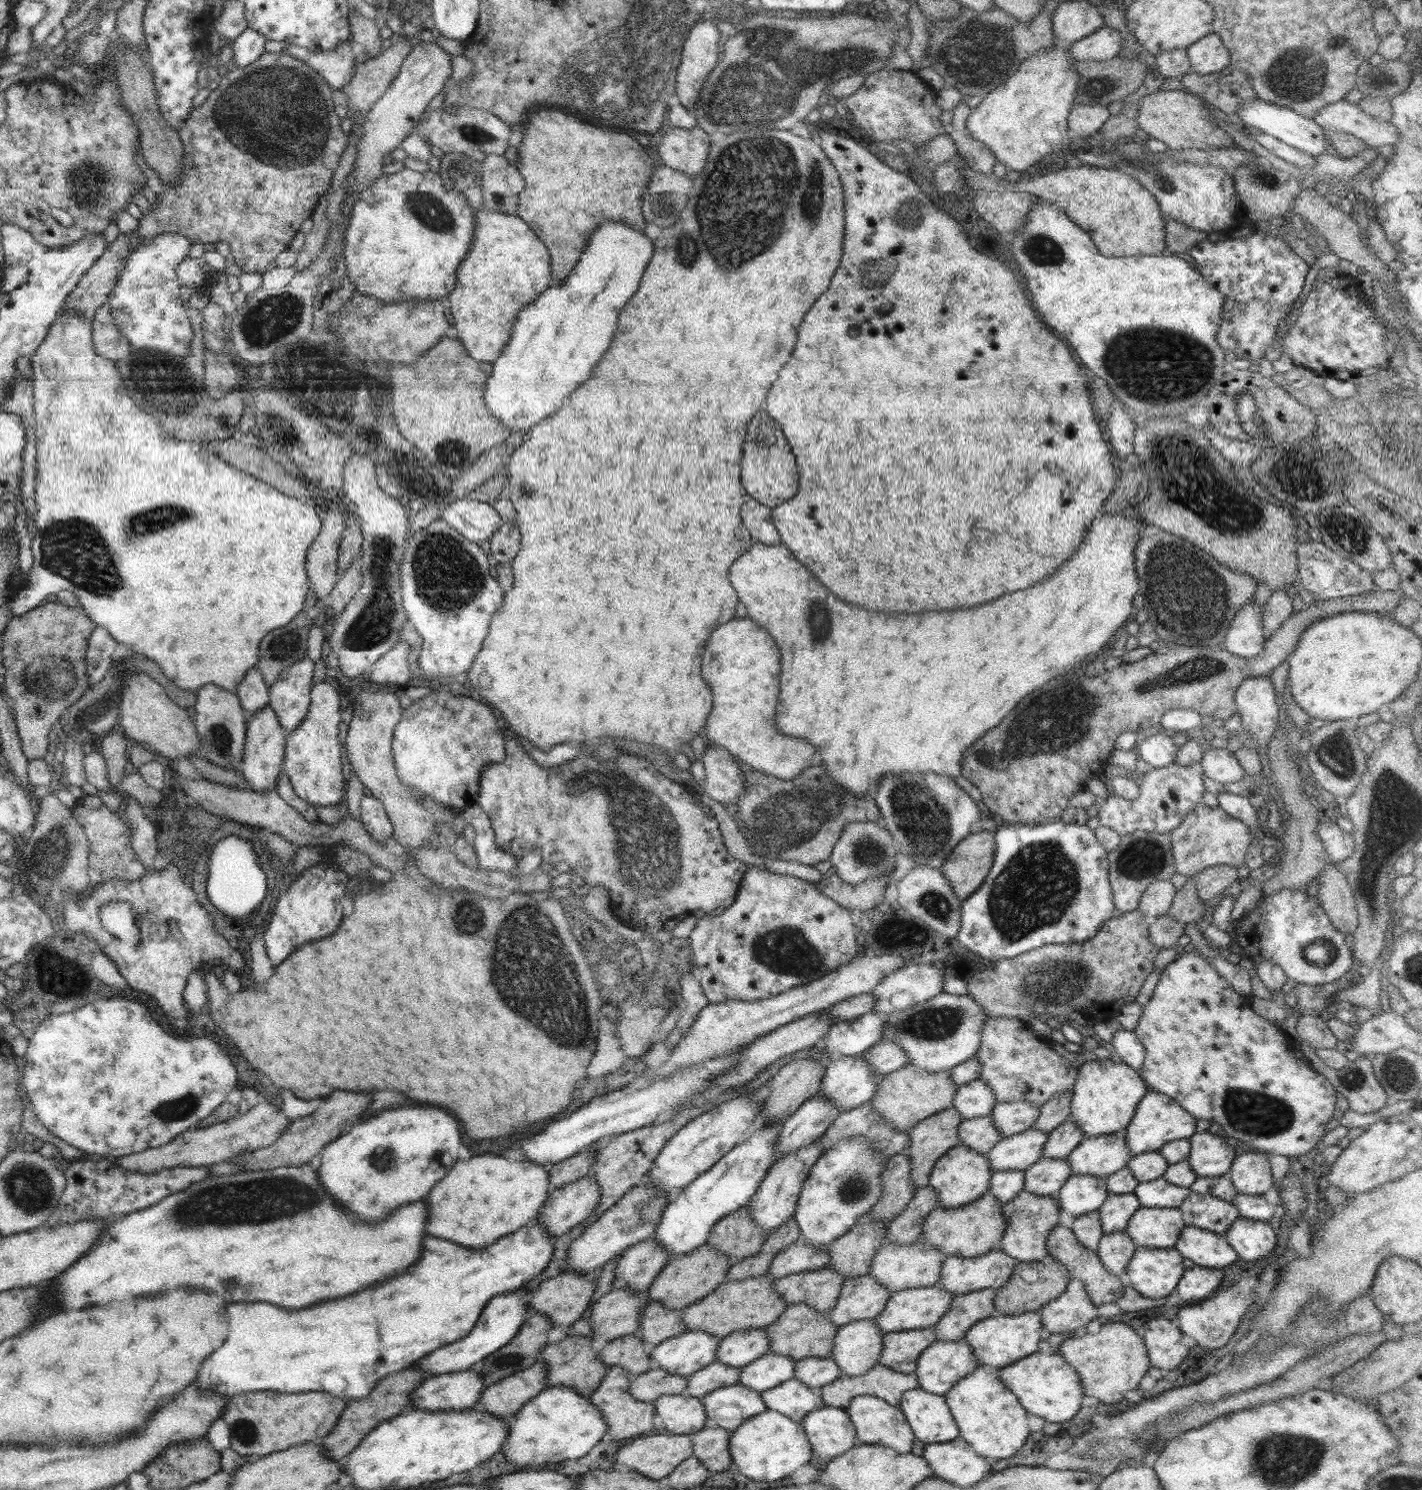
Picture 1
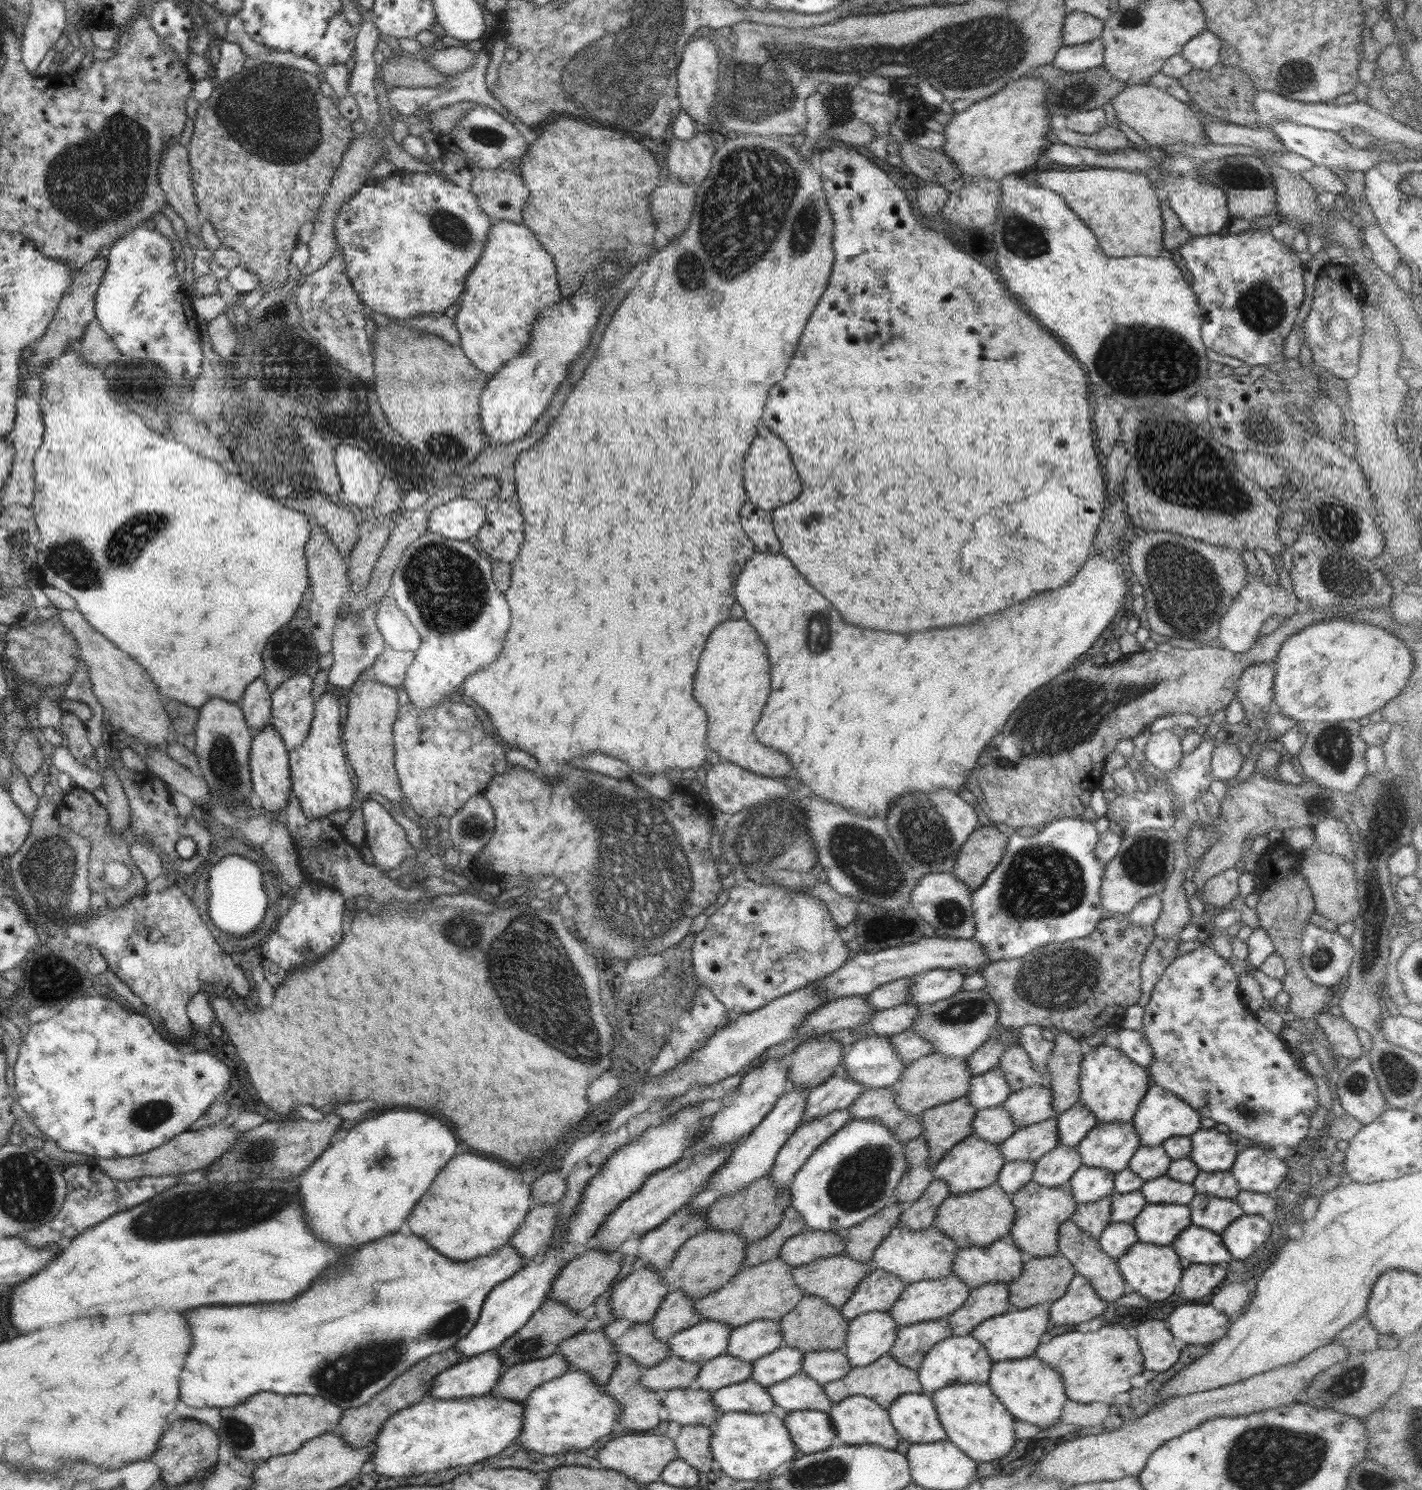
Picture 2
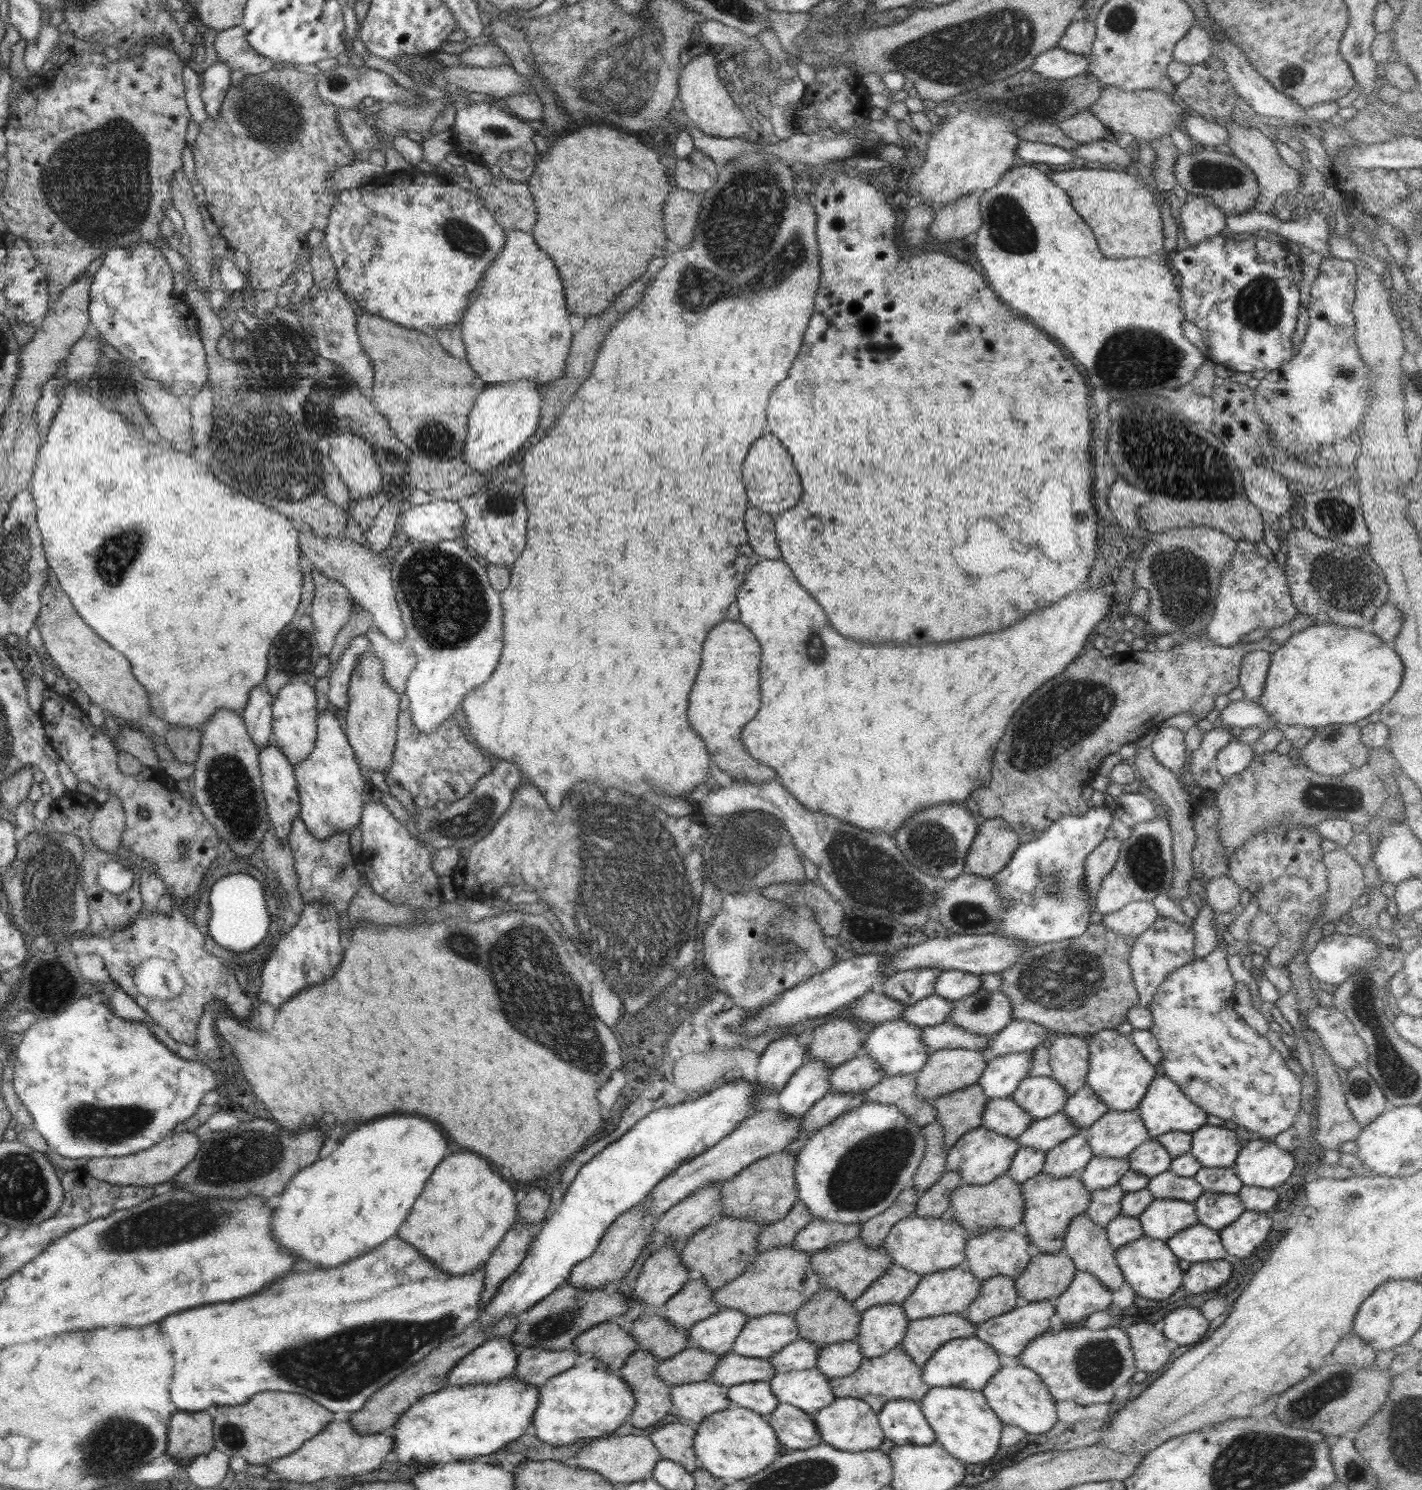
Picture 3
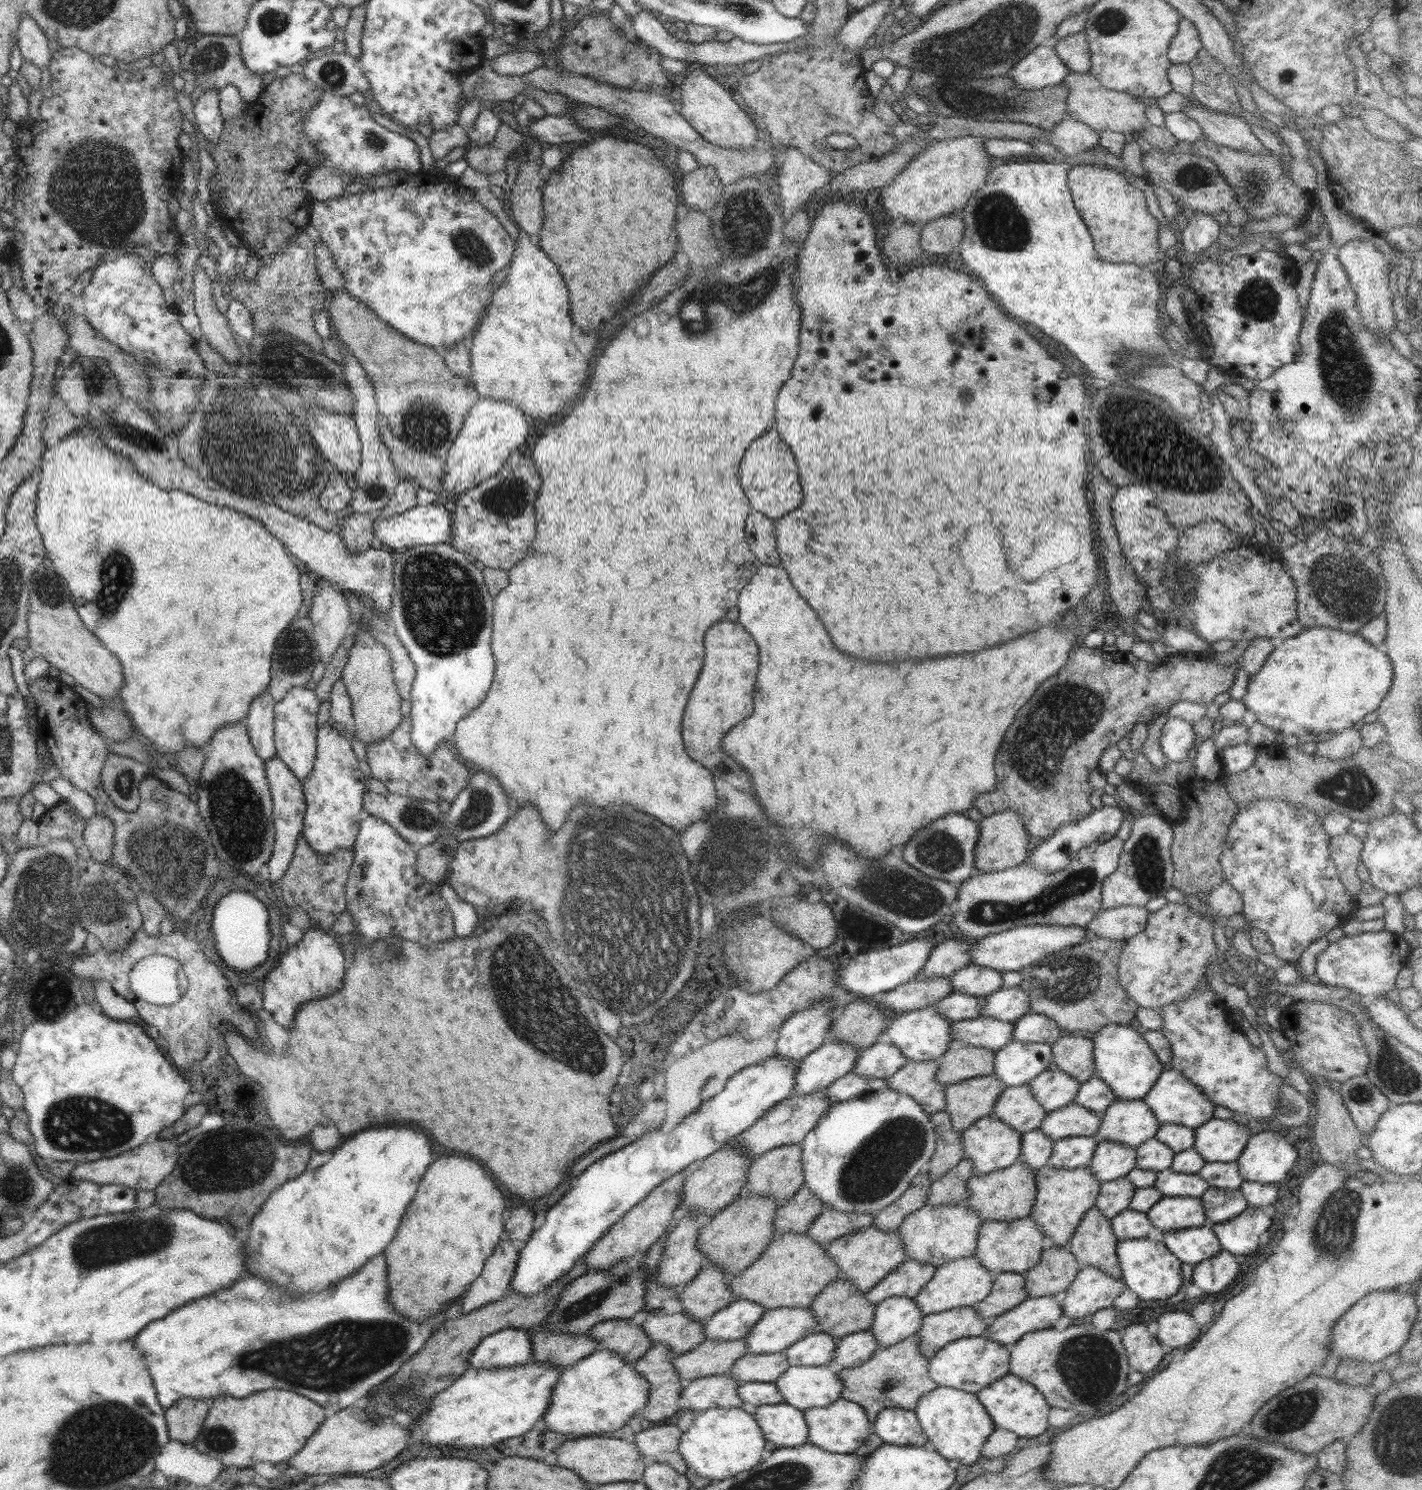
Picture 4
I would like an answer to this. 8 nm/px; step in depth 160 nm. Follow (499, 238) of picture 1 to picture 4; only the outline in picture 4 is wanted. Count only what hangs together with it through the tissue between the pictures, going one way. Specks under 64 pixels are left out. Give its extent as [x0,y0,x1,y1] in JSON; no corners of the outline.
[470,231,590,428]

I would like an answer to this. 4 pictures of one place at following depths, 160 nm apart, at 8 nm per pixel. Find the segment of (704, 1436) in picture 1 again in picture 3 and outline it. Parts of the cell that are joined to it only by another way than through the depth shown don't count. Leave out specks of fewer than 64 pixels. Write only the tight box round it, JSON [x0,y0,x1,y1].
[648,1422,701,1474]

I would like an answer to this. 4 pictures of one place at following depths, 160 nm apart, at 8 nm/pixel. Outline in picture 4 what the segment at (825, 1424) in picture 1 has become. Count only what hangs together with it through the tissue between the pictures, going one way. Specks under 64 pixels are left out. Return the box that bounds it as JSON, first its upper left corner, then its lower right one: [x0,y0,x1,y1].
[749,1402,808,1448]

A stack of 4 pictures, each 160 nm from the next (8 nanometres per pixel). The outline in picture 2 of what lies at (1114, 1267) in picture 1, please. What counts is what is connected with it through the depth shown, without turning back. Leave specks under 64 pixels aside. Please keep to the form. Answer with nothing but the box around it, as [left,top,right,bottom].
[1098,1223,1139,1261]

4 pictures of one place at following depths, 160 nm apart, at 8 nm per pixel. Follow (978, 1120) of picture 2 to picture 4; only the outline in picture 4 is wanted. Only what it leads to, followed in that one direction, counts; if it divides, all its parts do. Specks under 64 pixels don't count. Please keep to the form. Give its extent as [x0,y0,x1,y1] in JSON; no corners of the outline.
[993,1086,1047,1134]

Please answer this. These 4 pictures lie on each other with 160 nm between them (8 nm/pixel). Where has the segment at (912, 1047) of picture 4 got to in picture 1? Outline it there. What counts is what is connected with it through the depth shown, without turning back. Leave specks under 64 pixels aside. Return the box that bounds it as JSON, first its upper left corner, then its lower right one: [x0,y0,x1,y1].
[820,1055,879,1114]

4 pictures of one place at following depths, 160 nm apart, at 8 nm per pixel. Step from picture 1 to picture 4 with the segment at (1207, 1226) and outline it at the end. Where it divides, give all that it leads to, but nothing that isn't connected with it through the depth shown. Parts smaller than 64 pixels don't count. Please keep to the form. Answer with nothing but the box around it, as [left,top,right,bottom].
[1200,1186,1248,1225]

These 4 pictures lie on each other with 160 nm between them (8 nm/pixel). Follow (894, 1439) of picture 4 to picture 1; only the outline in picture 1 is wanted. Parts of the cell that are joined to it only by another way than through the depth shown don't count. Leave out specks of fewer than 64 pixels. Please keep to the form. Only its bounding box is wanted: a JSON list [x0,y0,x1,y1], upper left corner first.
[898,1386,960,1443]

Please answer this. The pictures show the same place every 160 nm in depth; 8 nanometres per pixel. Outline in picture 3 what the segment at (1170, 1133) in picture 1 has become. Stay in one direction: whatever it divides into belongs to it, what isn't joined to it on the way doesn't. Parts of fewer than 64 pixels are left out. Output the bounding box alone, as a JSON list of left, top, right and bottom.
[1136,1073,1208,1138]

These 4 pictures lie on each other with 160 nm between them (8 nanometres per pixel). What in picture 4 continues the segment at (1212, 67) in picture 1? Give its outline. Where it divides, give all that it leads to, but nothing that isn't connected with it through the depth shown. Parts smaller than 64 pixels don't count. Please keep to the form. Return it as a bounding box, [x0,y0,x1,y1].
[1168,17,1203,63]

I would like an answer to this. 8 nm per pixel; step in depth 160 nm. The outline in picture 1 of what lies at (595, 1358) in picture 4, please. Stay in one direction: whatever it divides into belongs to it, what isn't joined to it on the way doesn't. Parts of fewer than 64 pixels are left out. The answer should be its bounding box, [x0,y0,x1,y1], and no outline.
[501,1385,608,1466]

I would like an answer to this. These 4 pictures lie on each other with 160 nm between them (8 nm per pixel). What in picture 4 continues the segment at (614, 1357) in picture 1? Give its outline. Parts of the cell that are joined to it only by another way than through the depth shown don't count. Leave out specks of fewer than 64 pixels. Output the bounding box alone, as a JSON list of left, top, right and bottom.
[641,1311,707,1356]

